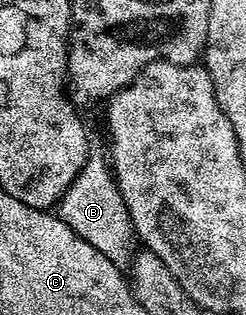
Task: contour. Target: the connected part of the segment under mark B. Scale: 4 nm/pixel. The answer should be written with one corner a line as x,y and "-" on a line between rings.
96,152
89,153
82,172
60,198
58,216
75,234
82,236
86,244
94,244
94,248
98,248
98,252
102,252
102,256
109,258
115,266
124,268
129,265
138,239
105,155
103,158

